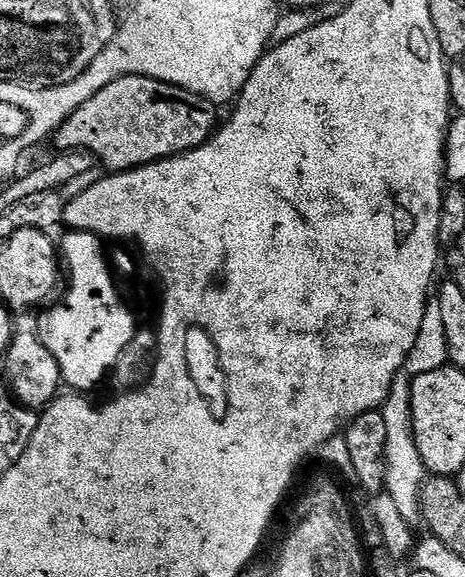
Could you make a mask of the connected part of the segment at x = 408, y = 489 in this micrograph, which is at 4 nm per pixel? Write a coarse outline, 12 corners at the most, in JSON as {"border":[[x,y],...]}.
{"border":[[400,371],[381,406],[385,493],[419,521],[424,462],[412,430],[411,375]]}

